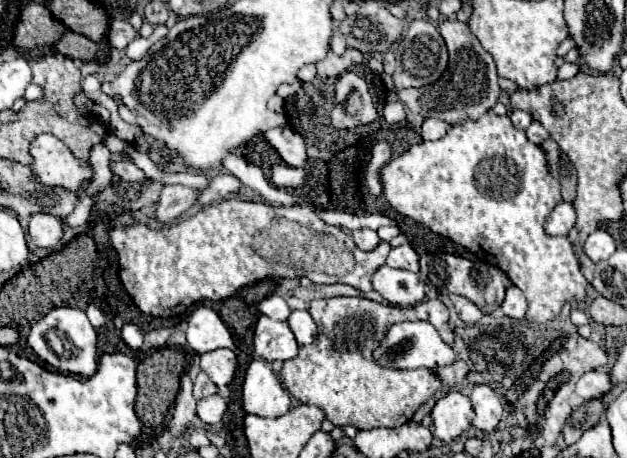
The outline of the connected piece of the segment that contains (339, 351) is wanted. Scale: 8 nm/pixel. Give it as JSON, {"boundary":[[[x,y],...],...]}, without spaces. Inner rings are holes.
{"boundary":[[[340,296],[312,300],[308,312],[318,324],[318,336],[312,344],[302,346],[296,358],[284,362],[280,382],[302,404],[314,404],[324,410],[326,420],[332,424],[352,424],[358,430],[400,428],[440,388],[440,380],[430,370],[384,370],[372,362],[372,346],[384,338],[384,330],[394,322],[426,320],[438,332],[444,332],[444,338],[454,338],[448,326],[448,310],[440,300],[424,300],[416,306],[398,308],[366,298]],[[352,322],[356,328],[354,336],[348,332]]]}

